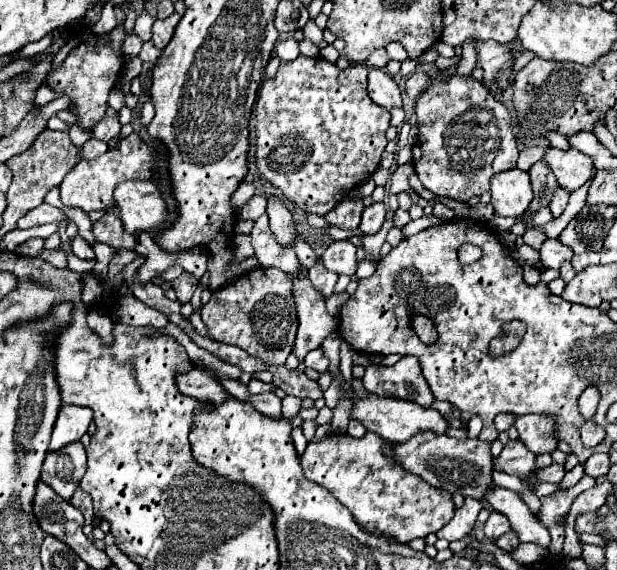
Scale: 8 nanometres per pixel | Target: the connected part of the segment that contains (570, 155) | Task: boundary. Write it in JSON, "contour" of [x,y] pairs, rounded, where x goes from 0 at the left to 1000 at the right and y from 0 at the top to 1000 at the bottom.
{"contour":[[[893,258],[880,279],[896,296],[906,325],[922,332],[925,339],[935,335],[945,321],[951,321],[964,307],[964,293],[961,293],[964,286],[955,279],[955,272],[945,272],[929,258],[919,265]]]}

